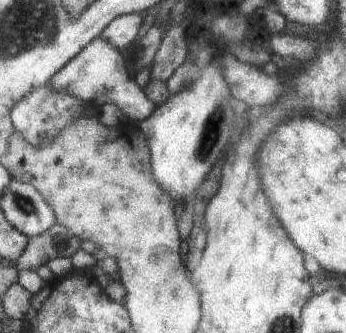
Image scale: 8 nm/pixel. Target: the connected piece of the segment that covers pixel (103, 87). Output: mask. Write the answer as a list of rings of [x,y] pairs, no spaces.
[[[96,39],[75,60],[72,60],[62,72],[52,79],[58,91],[70,93],[80,97],[84,102],[95,104],[98,107],[106,104],[120,105],[124,113],[131,119],[147,120],[152,117],[157,107],[156,103],[146,95],[144,89],[138,86],[136,79],[131,75],[124,57],[116,45],[106,39]]]

